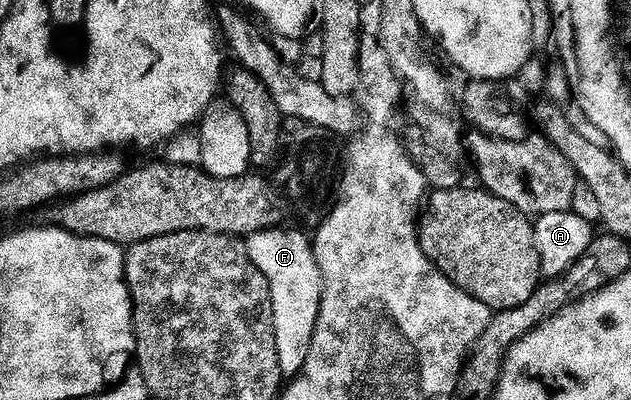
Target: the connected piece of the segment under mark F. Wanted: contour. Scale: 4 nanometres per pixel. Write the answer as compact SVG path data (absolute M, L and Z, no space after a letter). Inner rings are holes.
M272 227L247 235L246 245L250 260L266 276L274 308L274 336L278 344L278 364L281 375L295 376L304 368L318 312L322 304L322 272L318 268L313 243L300 232L290 232L283 227Z

